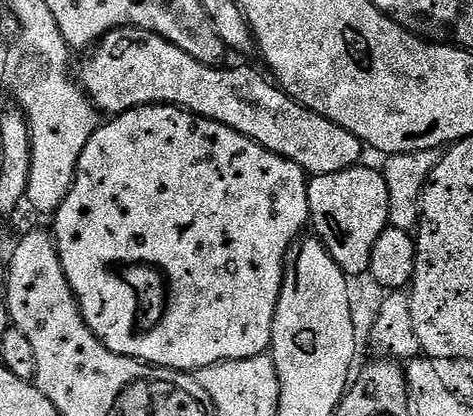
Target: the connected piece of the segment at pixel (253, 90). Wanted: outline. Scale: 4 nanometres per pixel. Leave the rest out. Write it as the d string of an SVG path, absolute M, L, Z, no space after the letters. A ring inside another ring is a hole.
M125 25L123 29L105 33L89 53L90 58L82 65L80 86L99 114L127 113L140 108L141 105L176 105L196 117L232 127L232 131L296 163L296 167L316 177L355 168L362 160L363 143L356 139L356 135L352 135L352 131L344 131L344 127L324 119L311 109L305 109L298 101L293 101L287 93L282 92L269 76L261 77L256 70L249 69L246 65L238 65L235 69L213 69L213 64L198 61L192 55L180 51L173 43L165 41L160 34L137 29L135 25Z

